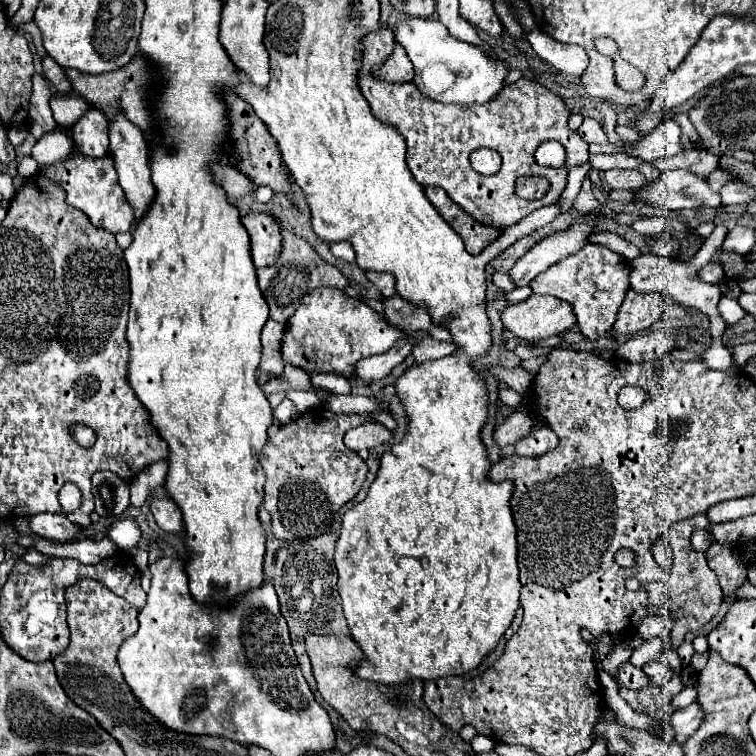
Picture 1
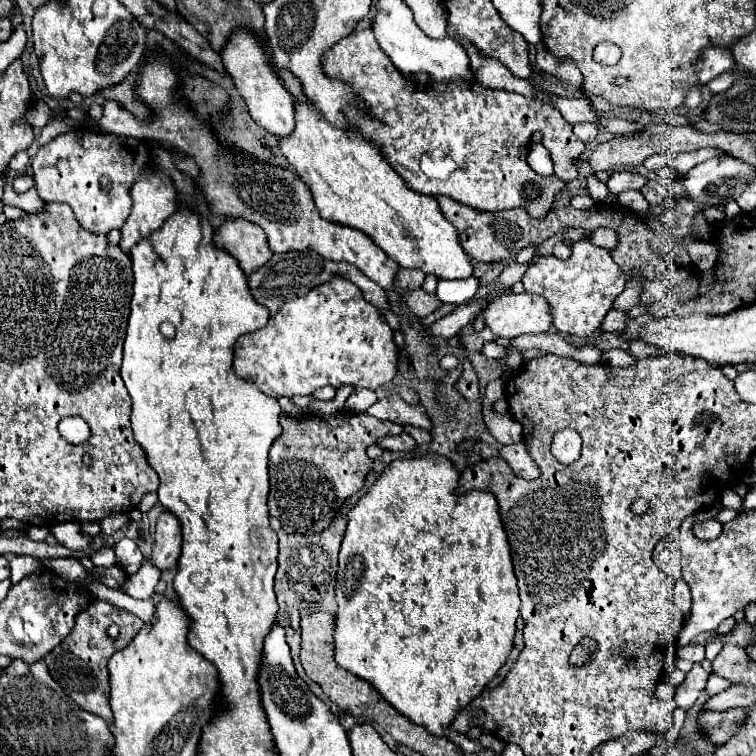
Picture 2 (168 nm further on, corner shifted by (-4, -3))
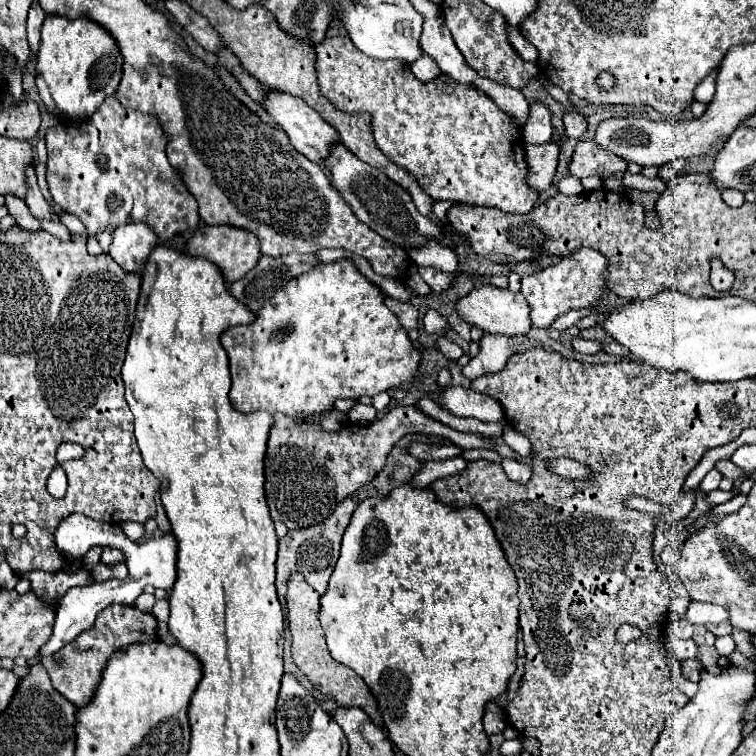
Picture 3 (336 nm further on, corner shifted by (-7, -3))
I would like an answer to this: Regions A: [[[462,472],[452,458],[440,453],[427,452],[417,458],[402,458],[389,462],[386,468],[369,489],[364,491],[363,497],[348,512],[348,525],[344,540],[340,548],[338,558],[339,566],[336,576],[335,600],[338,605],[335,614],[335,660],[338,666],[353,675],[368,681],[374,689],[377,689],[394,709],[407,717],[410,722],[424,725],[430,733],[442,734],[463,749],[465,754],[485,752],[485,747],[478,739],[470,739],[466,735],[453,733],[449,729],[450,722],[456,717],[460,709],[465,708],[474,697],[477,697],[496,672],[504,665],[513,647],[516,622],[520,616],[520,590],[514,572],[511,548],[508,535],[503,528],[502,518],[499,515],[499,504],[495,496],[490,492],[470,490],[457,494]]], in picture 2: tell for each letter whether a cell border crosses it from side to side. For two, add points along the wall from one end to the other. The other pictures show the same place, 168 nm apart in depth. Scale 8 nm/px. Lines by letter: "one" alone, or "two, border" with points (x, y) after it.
A: one

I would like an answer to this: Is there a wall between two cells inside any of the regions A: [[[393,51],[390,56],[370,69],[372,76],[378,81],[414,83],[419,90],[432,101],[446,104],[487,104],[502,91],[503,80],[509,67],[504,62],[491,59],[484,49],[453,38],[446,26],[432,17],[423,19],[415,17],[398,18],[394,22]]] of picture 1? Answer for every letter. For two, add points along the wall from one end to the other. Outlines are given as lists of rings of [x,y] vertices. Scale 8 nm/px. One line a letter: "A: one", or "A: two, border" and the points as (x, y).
A: two, border (394, 43), (396, 42), (404, 50), (412, 65), (414, 72), (413, 82)

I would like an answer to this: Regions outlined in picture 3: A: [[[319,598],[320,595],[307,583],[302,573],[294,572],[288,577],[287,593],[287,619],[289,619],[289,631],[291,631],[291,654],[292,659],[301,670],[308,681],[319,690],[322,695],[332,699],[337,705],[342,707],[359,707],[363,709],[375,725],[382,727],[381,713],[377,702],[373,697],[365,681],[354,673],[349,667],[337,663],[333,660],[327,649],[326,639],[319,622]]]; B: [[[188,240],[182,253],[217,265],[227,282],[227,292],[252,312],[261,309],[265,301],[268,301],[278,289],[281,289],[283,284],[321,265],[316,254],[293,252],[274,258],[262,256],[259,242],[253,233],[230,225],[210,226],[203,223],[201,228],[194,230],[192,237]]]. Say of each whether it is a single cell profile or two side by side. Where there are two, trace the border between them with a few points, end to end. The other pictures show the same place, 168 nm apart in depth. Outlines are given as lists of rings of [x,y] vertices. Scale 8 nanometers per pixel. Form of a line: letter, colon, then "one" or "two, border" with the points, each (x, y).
A: one
B: two, border (262, 256), (238, 280), (227, 283)

